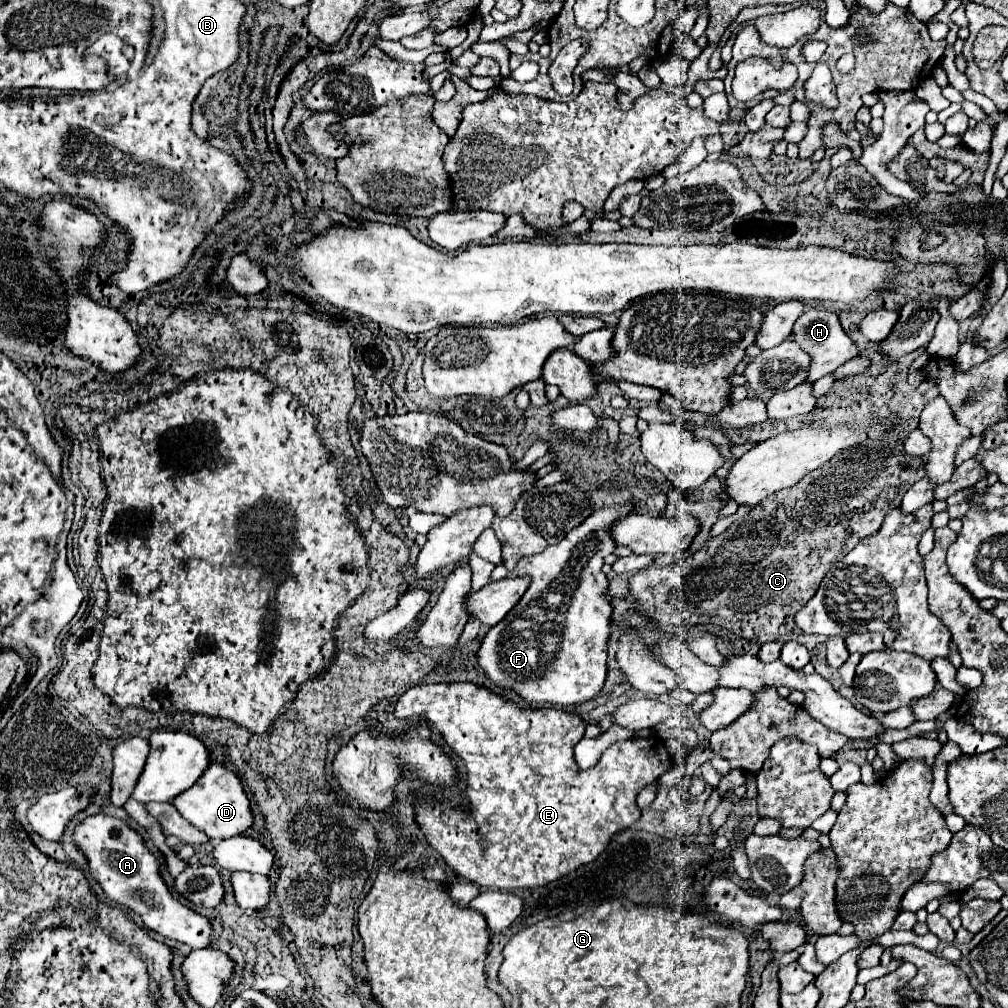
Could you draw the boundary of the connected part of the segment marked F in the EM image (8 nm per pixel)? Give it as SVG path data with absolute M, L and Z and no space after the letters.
M634 501L602 507L594 511L582 525L572 529L560 543L550 545L538 555L530 555L518 561L518 565L514 567L514 575L530 575L532 583L518 605L486 633L478 651L478 663L494 683L514 689L528 703L548 703L554 707L578 705L598 695L608 671L606 649L612 615L610 601L608 597L604 597L604 593L608 591L608 581L602 573L602 567L604 557L616 549L614 539L610 539L610 527L614 525L614 519L624 519L634 511Z

